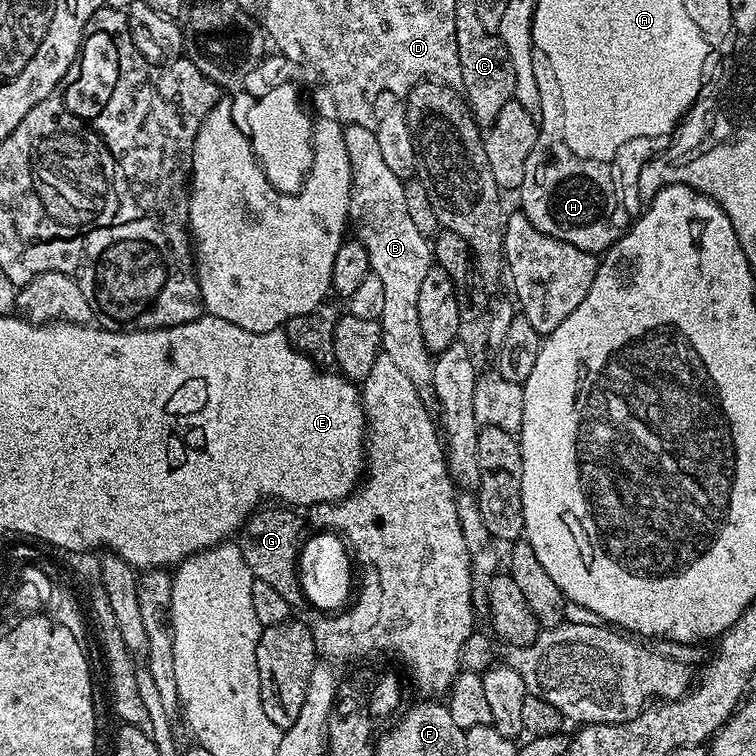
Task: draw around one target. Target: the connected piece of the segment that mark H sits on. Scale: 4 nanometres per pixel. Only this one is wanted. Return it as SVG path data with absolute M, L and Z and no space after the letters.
M551 78L541 79L538 98L542 98L542 114L538 117L540 133L534 142L534 150L530 150L530 158L526 158L526 178L522 178L522 186L518 189L518 196L520 196L520 204L518 204L519 211L524 212L526 218L530 218L530 222L534 222L534 226L538 226L538 230L542 234L550 234L562 242L570 242L570 246L578 246L578 250L586 250L593 254L603 254L612 247L614 242L618 242L618 238L624 236L624 233L628 231L634 217L641 211L642 201L640 199L640 191L638 190L638 174L640 173L640 169L639 167L633 166L633 168L620 168L617 172L611 172L608 166L596 166L593 167L596 168L593 172L572 172L572 164L575 165L577 163L577 158L570 149L564 146L564 115L562 114L562 102L560 101L558 82Z

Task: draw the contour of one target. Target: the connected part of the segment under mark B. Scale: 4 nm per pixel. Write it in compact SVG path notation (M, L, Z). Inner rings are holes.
M367 123L349 124L344 128L344 137L346 138L346 154L350 154L350 170L352 171L352 201L348 207L348 219L350 228L355 239L362 242L362 246L366 246L366 254L370 254L370 266L372 267L371 275L376 276L382 281L382 290L385 294L386 306L382 306L382 314L380 315L380 338L382 341L383 355L389 356L397 364L398 370L402 370L402 374L406 374L406 378L410 378L410 382L414 382L414 386L421 390L431 389L432 386L432 365L434 363L433 353L429 352L426 342L422 340L422 322L418 322L418 290L422 287L422 282L426 278L426 270L434 267L434 248L430 243L429 237L418 234L418 229L414 227L414 222L410 219L410 213L406 210L406 194L404 193L405 181L399 180L394 174L394 170L390 170L390 166L386 166L386 162L382 159L382 149L378 146L378 138L375 131L371 127L366 126Z

